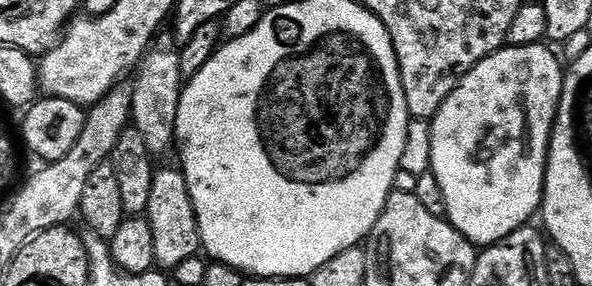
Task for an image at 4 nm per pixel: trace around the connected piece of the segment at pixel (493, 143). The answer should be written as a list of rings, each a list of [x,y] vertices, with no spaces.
[[[542,43],[527,47],[507,45],[484,57],[463,77],[430,123],[430,170],[440,181],[440,193],[444,193],[445,218],[475,248],[491,247],[516,233],[539,214],[542,206],[546,150],[550,148],[554,118],[559,114],[558,102],[564,94],[564,67],[549,49]]]

